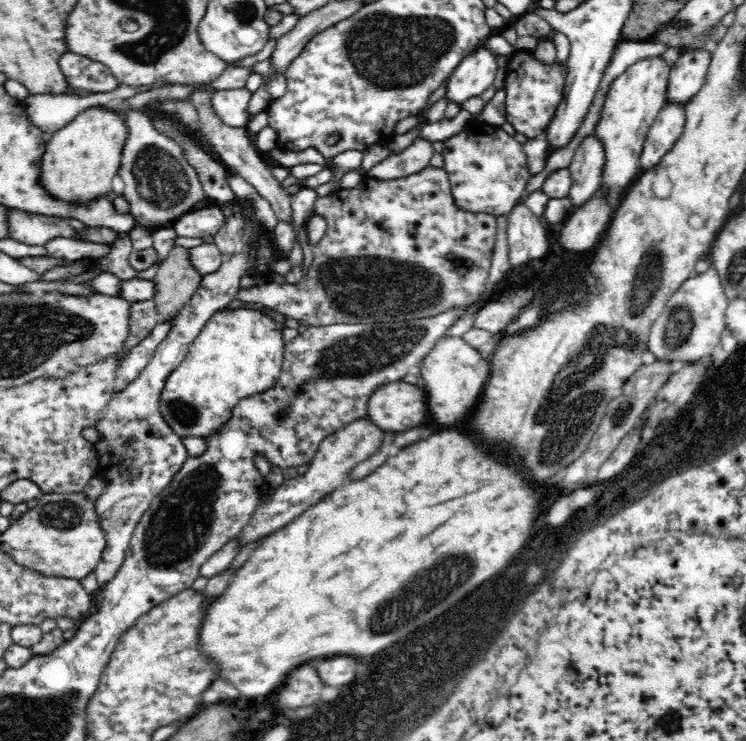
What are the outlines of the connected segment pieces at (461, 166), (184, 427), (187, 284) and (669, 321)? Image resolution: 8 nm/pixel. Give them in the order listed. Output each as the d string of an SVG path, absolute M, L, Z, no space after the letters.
M485 125L467 127L443 143L445 146L442 152L445 162L443 168L448 173L456 206L464 212L484 212L495 217L508 215L518 204L531 176L522 144L500 127Z
M224 308L214 312L212 318L204 326L205 328L200 332L200 335L196 337L188 346L187 355L184 356L182 363L178 365L178 368L174 372L170 372L170 376L166 378L166 384L164 384L164 390L160 394L160 413L168 426L172 428L172 431L182 438L195 436L195 437L205 437L211 435L213 432L219 430L227 420L232 418L232 411L234 406L242 400L242 398L250 398L254 394L260 394L260 392L266 392L269 388L274 388L276 381L280 378L280 372L282 372L282 362L284 360L284 340L282 340L282 329L283 327L278 324L272 317L268 317L266 313L258 310L250 310L246 308L234 308L228 309Z
M174 245L152 279L156 285L152 299L160 321L175 318L180 307L194 296L202 277L188 259L188 248Z
M710 267L700 274L691 276L668 299L664 310L652 325L647 348L656 361L685 360L695 363L710 357L714 346L720 342L726 329L726 310L728 297L716 268Z

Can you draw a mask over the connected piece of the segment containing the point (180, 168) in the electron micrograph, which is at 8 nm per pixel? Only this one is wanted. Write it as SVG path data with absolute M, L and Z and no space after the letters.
M130 107L125 112L129 132L118 172L125 185L123 197L128 201L129 212L135 221L154 232L161 227L170 226L207 195L195 168L186 160L183 148L171 138L160 135L144 110Z

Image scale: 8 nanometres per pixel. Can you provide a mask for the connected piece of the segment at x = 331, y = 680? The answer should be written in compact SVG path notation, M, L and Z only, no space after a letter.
M336 656L324 660L312 660L320 679L328 686L344 686L356 676L356 660L350 656Z

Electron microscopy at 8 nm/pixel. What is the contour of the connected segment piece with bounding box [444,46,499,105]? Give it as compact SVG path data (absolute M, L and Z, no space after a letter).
M478 47L473 54L463 59L449 76L444 98L461 105L468 98L480 96L493 86L498 70L497 54L493 54L486 47Z

